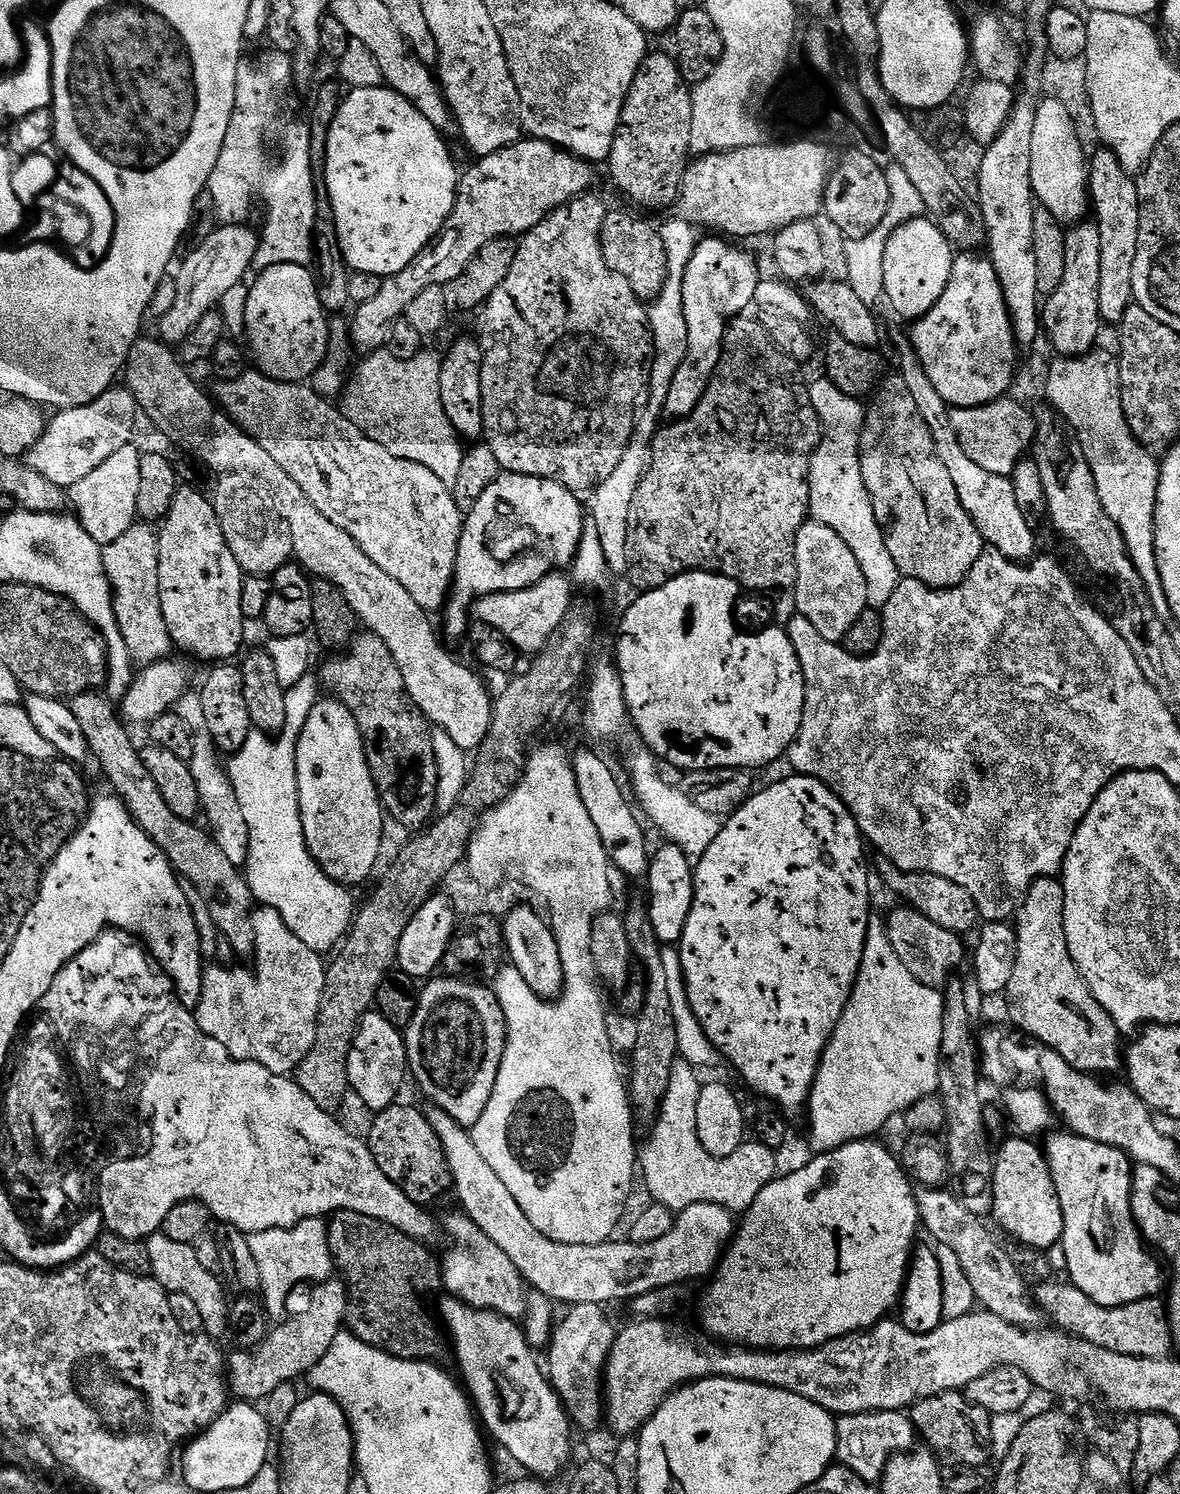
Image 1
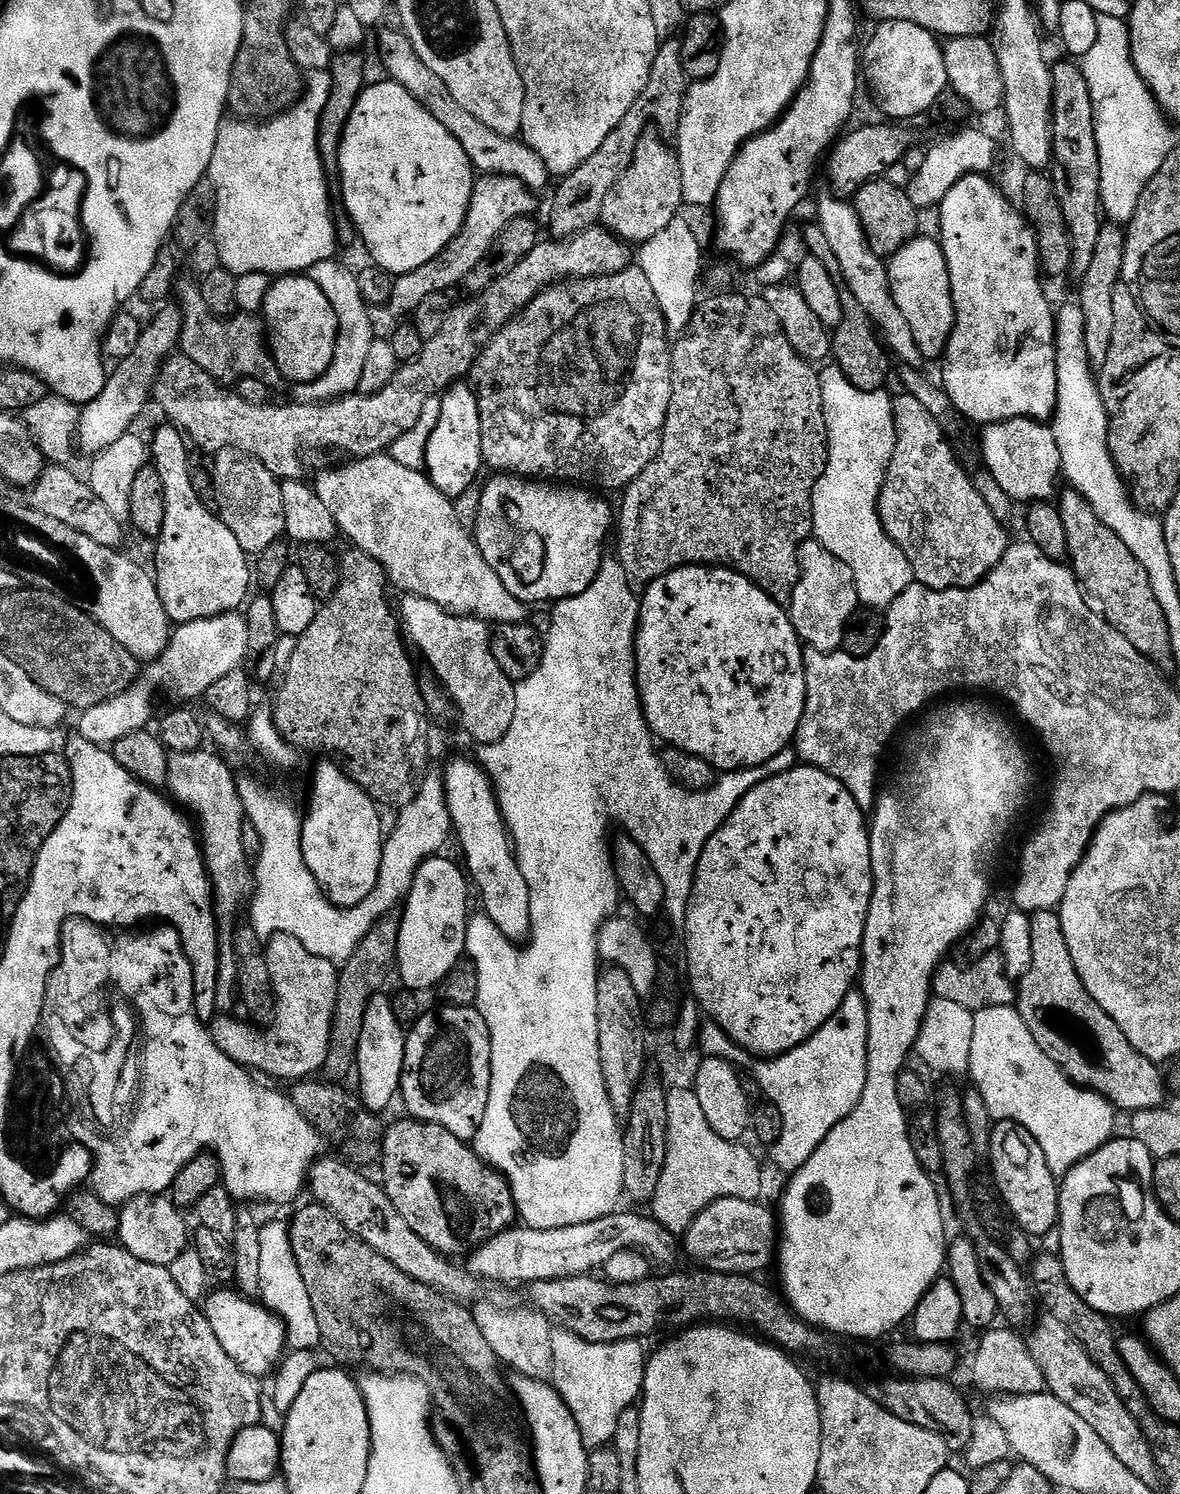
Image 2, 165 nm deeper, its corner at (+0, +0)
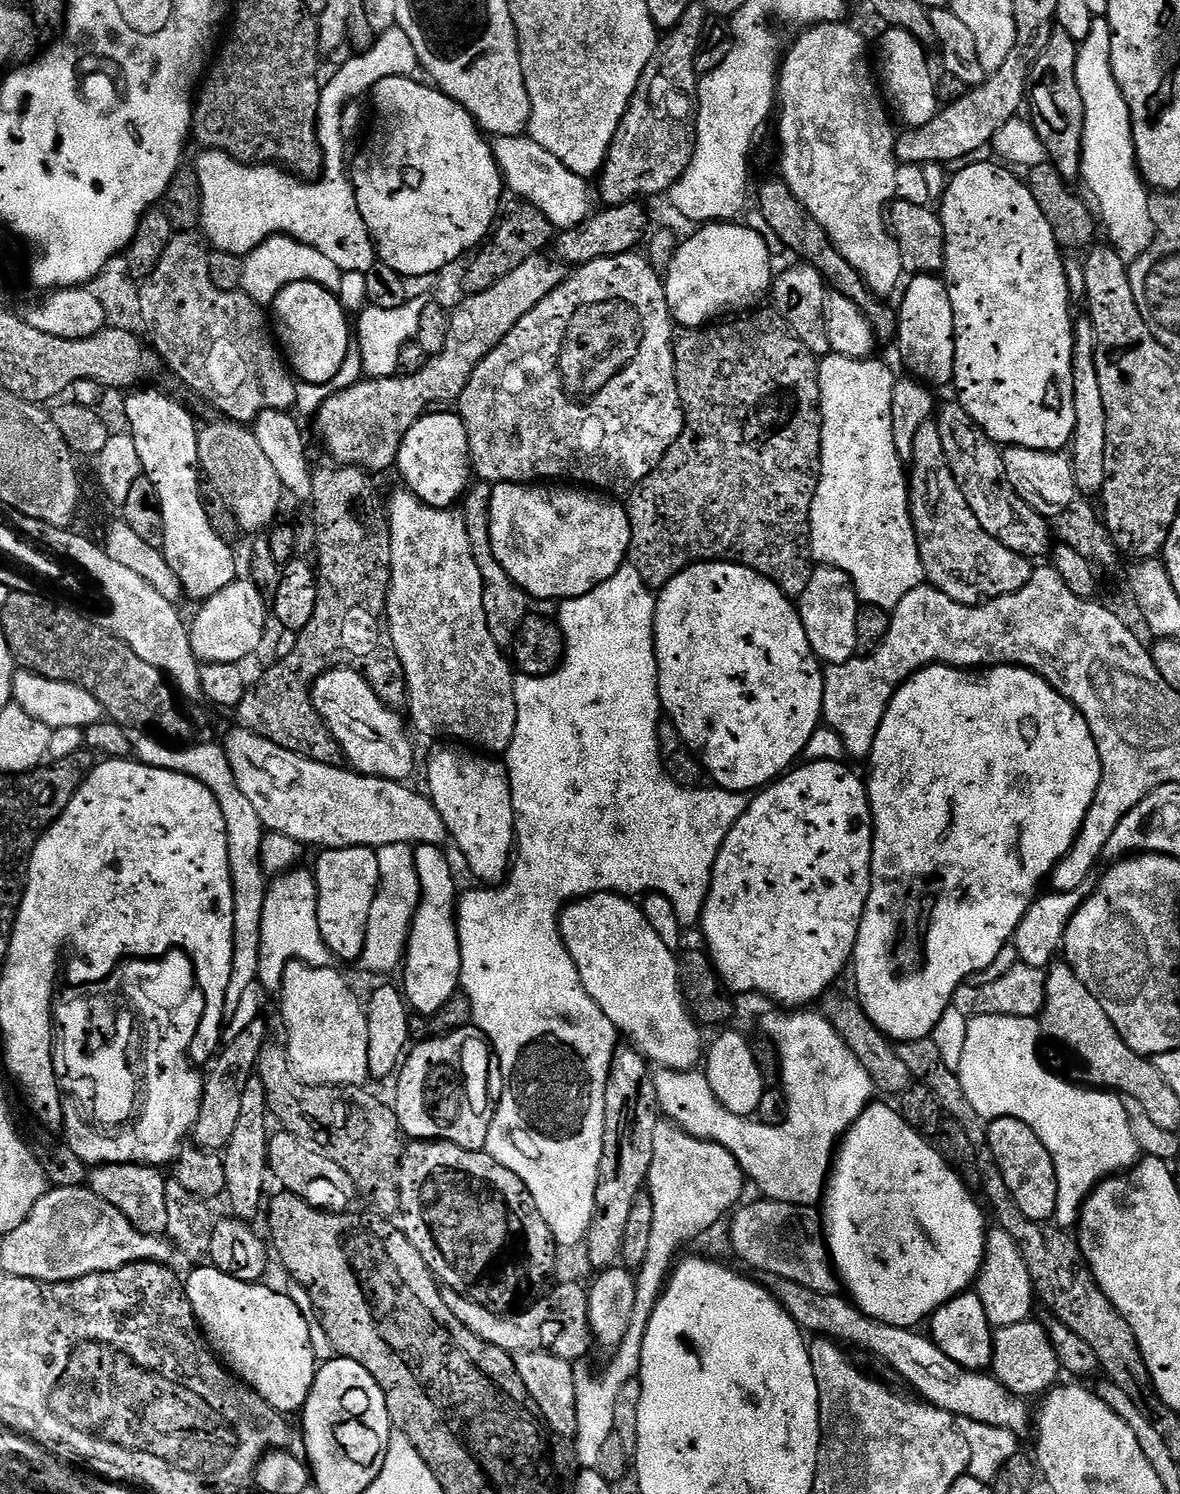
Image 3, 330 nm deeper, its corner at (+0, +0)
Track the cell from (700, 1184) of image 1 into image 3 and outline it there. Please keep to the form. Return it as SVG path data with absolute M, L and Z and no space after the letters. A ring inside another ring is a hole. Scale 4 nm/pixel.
M666 1118L658 1120L654 1128L653 1161L650 1162L646 1183L646 1193L653 1200L654 1224L645 1261L636 1276L634 1314L630 1317L630 1328L626 1330L626 1338L622 1338L622 1342L611 1353L612 1361L605 1366L601 1376L595 1376L584 1362L577 1363L572 1370L578 1406L574 1443L581 1469L595 1470L598 1458L602 1455L602 1445L606 1443L606 1438L614 1434L614 1398L618 1398L618 1390L622 1390L626 1382L637 1379L646 1326L660 1301L660 1293L664 1291L674 1261L681 1255L680 1247L698 1239L703 1232L710 1231L724 1215L725 1219L741 1203L744 1184L746 1177L742 1166L734 1154L730 1154L730 1150L718 1146L713 1140L694 1138L679 1123L671 1124Z

